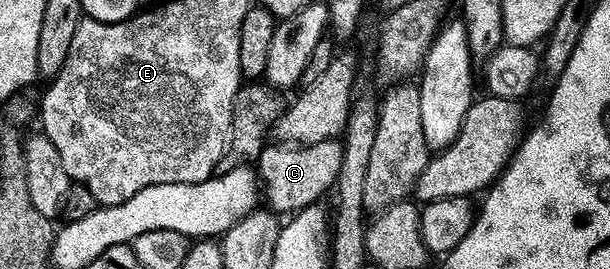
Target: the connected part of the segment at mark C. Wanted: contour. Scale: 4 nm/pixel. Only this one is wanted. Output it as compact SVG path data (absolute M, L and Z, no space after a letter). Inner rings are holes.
M336 139L310 145L272 143L262 149L256 162L256 172L264 186L267 206L278 215L293 214L317 204L328 189L335 186L343 159L343 144ZM275 145L275 146L274 146Z

